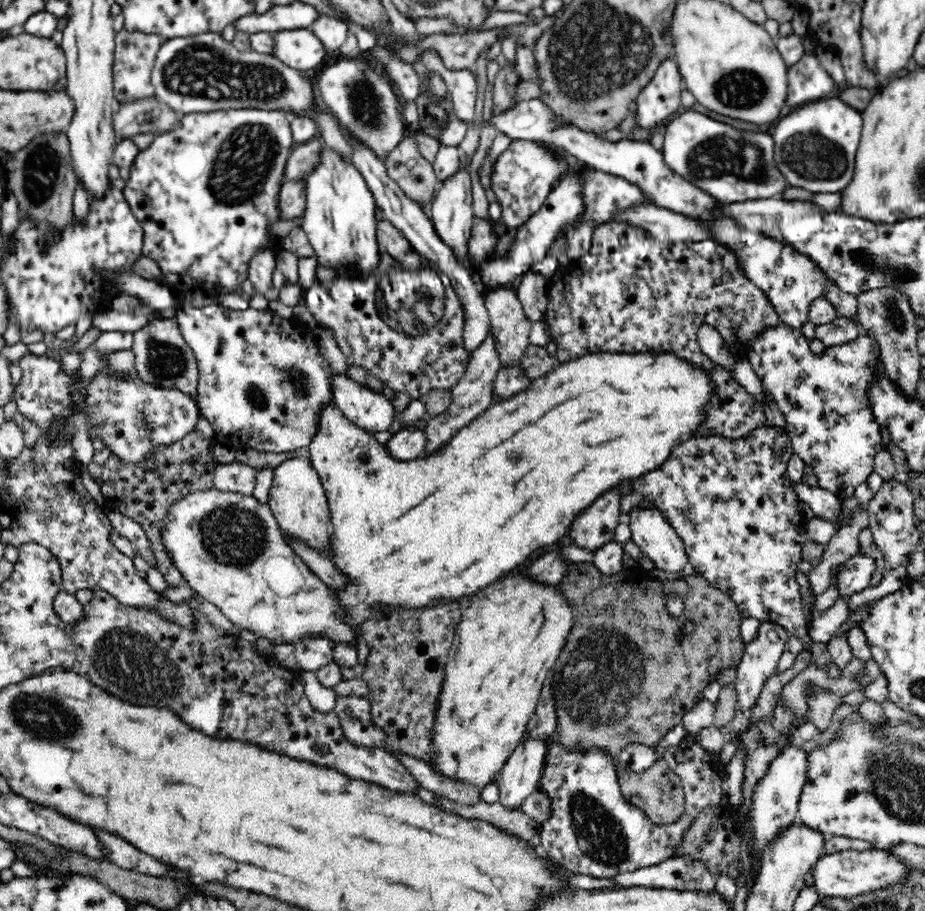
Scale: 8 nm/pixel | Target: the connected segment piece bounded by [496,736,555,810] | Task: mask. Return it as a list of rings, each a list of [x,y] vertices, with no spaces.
[[[524,736],[499,773],[499,801],[506,809],[520,809],[524,800],[540,790],[545,758],[553,738],[534,740]]]

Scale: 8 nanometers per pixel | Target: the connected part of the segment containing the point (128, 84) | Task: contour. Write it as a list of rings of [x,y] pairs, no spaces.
[[[122,28],[115,36],[113,64],[113,91],[117,102],[133,101],[134,99],[155,96],[155,88],[151,83],[151,70],[156,53],[165,41],[157,34],[144,34],[137,30]]]

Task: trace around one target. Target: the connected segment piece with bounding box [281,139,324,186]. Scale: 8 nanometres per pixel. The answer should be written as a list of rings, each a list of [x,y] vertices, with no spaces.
[[[320,139],[295,145],[288,160],[286,160],[286,169],[281,186],[290,180],[302,180],[308,177],[316,164],[320,162],[323,146]]]

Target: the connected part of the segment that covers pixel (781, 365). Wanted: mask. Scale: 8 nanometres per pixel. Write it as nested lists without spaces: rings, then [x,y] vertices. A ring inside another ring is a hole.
[[[782,321],[776,326],[762,329],[754,339],[746,360],[761,378],[765,391],[774,401],[786,419],[794,454],[812,468],[820,488],[846,500],[855,496],[855,490],[873,473],[874,457],[883,449],[881,426],[874,420],[868,403],[867,391],[871,388],[874,370],[882,367],[879,344],[873,335],[865,330],[850,342],[840,346],[827,347],[824,354],[816,355],[809,347],[809,340],[801,329],[794,329]]]

